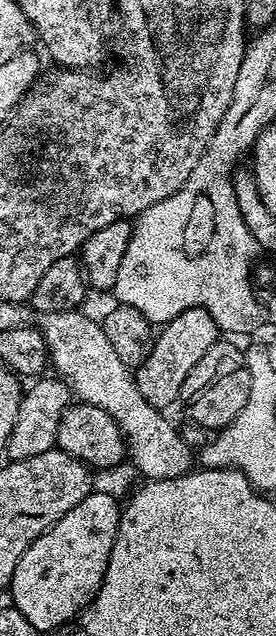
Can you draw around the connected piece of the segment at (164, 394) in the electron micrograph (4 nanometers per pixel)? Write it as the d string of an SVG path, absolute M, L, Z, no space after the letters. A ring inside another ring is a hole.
M194 307L188 311L183 311L177 317L173 317L169 322L162 324L161 330L163 331L154 336L154 343L152 345L152 351L145 361L139 367L134 368L134 377L136 379L136 384L141 389L141 395L145 397L147 401L151 403L152 407L157 407L160 409L167 409L167 406L171 402L178 400L182 393L182 383L185 381L186 377L189 376L190 370L193 369L201 357L205 356L210 347L214 343L218 343L221 339L221 332L219 330L218 324L215 323L215 318L211 313L204 309L204 307Z

